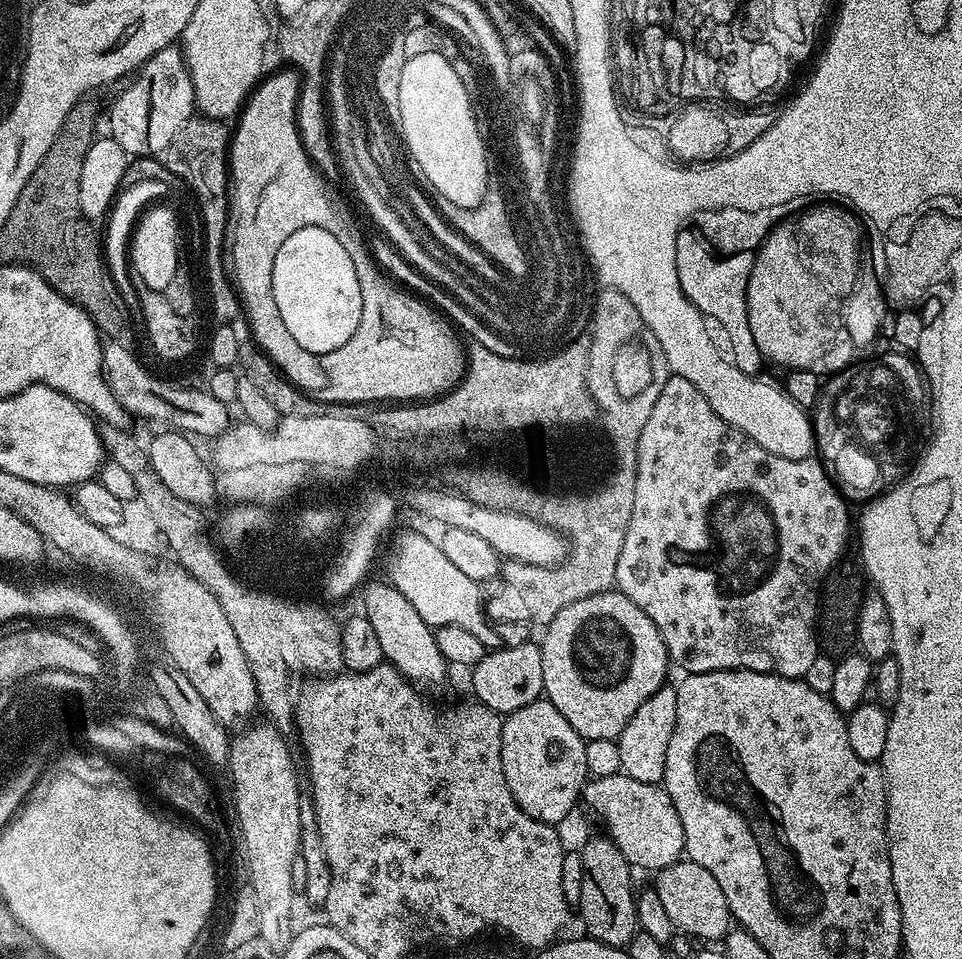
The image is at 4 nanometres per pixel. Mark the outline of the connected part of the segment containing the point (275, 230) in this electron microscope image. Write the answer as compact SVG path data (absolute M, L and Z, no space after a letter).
M295 71L276 72L272 77L261 79L257 83L254 91L249 95L242 111L239 113L238 121L240 125L234 128L234 135L230 140L230 183L228 186L228 228L224 232L224 256L226 257L226 271L232 281L233 288L236 289L237 296L240 297L240 307L242 309L243 319L248 319L248 328L252 331L251 339L254 341L257 348L264 355L270 358L272 365L284 375L289 382L295 384L301 390L316 390L312 388L323 389L326 381L324 378L324 369L320 366L320 361L312 353L302 350L302 346L298 346L298 342L294 342L294 337L290 334L290 330L286 330L286 322L282 322L282 314L278 310L278 302L274 302L274 294L272 293L272 275L274 274L274 258L278 254L278 250L282 250L282 242L286 242L286 238L290 238L290 234L294 234L300 227L300 220L312 220L309 228L317 228L319 224L328 224L328 228L332 228L332 234L336 232L337 236L344 236L344 244L352 244L352 248L356 248L356 252L360 252L360 244L356 244L356 240L352 240L352 236L348 236L348 232L344 232L344 228L340 228L340 220L336 220L336 216L332 216L332 208L328 208L328 200L324 200L324 192L320 192L320 180L316 177L320 172L312 176L317 170L316 165L312 163L303 142L300 140L300 131L297 128L298 109L297 100L300 98L301 77Z

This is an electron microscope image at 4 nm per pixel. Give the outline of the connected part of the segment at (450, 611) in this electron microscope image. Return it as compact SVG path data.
M420 532L395 533L396 541L388 548L387 583L392 584L403 594L410 606L418 610L422 622L434 630L442 626L458 626L476 635L485 650L501 647L502 640L495 632L493 621L488 619L485 593L480 593L481 585L469 575L462 574L446 554L442 554L439 543Z

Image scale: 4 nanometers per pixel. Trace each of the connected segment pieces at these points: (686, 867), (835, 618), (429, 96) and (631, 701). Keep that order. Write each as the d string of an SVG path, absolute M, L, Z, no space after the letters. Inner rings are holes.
M681 858L676 863L659 869L655 876L654 891L662 901L662 906L666 909L666 914L677 933L684 933L696 942L723 941L734 921L731 910L726 906L726 894L722 894L722 886L718 886L710 870L698 866L698 862Z
M851 539L842 542L839 559L822 574L821 581L818 582L818 593L815 598L816 638L819 651L833 658L845 655L851 649L848 647L856 644L858 610L865 593L865 589L860 588L861 573L858 571L857 556L857 545Z
M436 51L410 58L399 73L400 80L394 84L398 90L400 111L398 131L404 137L404 147L410 160L412 156L411 163L418 169L419 175L425 176L434 186L434 190L439 190L443 197L450 198L457 206L475 208L481 192L484 191L484 159L472 124L477 111L472 105L473 93L462 84L462 78L455 73L451 62Z
M618 590L599 592L590 598L570 602L570 606L554 614L543 632L544 640L539 641L543 695L585 741L598 738L616 740L626 722L634 718L634 710L638 710L638 706L642 706L650 694L665 687L667 680L664 679L670 669L666 642L662 642L662 634L658 634L658 626L654 626L643 610L634 606L634 602L630 602L630 598Z

